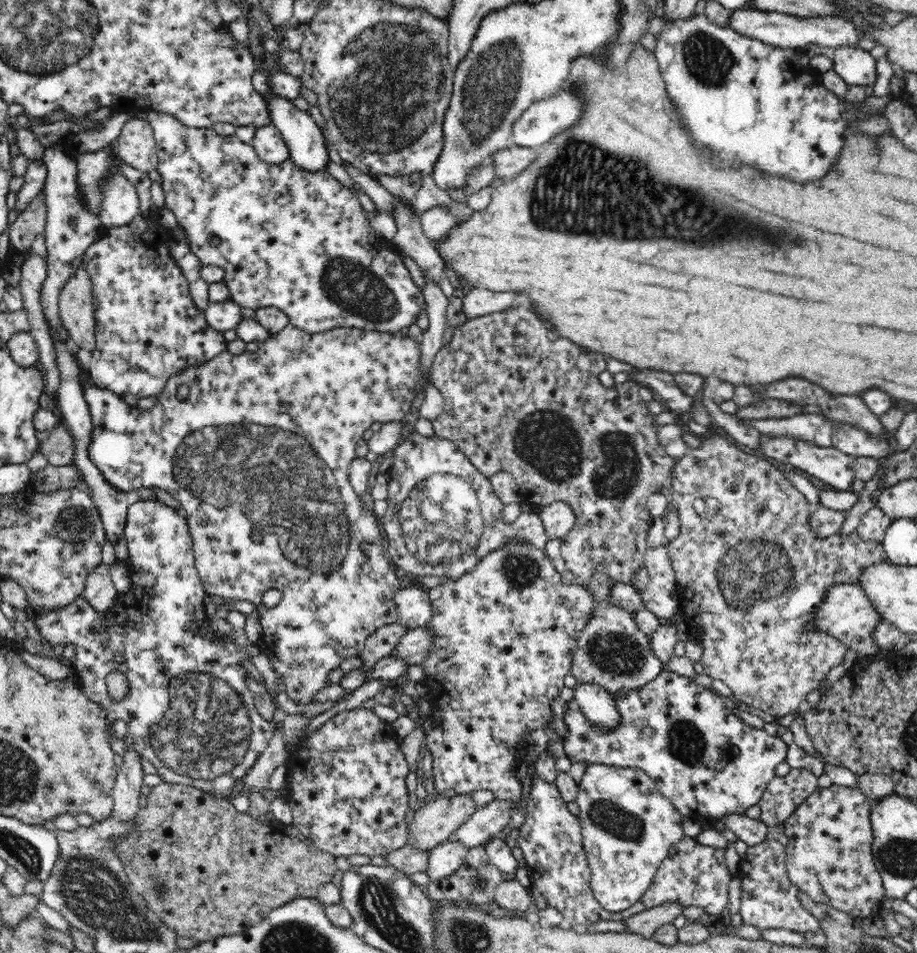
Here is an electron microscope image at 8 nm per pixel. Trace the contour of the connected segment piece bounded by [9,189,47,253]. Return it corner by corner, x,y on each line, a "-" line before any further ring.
42,189
27,205
17,213
17,218
9,226
9,242
22,253
28,253
33,240
43,234
46,224
46,197

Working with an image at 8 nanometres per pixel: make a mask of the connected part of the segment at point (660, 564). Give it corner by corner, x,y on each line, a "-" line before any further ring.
667,544
647,548
643,565
650,575
650,582
648,582
646,590
640,592
645,608
660,619
668,619
676,612
679,605
672,597
678,586
668,556

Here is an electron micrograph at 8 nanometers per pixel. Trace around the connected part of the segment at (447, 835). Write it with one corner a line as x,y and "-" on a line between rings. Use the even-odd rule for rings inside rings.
457,793
452,797
428,801
415,810
414,819
408,826
408,844
429,852
450,839
476,809
470,793

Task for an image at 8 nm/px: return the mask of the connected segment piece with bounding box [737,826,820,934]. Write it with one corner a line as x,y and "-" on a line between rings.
780,826
770,828
764,842
747,848
740,859
737,876
742,879
742,904
740,916
745,925
752,925
759,930
784,929
804,934
816,933
820,929
818,919
801,903
800,891
794,887
787,872
785,850
789,838

